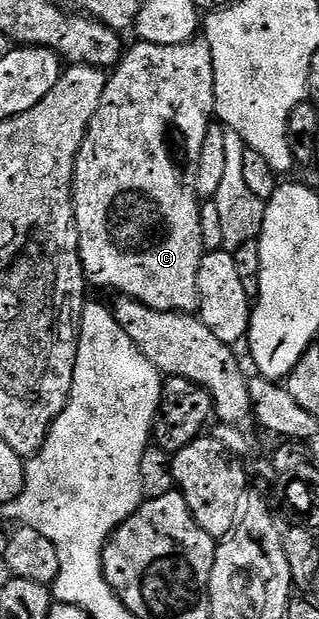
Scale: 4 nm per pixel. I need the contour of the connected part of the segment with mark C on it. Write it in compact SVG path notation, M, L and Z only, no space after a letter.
M194 38L187 44L175 46L159 46L144 42L134 43L134 48L124 53L117 67L108 73L103 90L103 98L99 102L99 110L95 110L95 118L91 118L89 129L85 132L83 146L77 155L73 171L73 221L77 224L79 234L79 254L81 265L85 271L85 279L97 288L110 288L118 297L129 296L138 300L143 306L154 308L160 312L192 313L198 307L197 283L199 282L199 266L203 249L199 234L199 218L201 204L195 190L195 178L199 166L199 150L203 150L201 136L207 138L209 125L215 120L215 70L211 58L211 46L204 38Z

